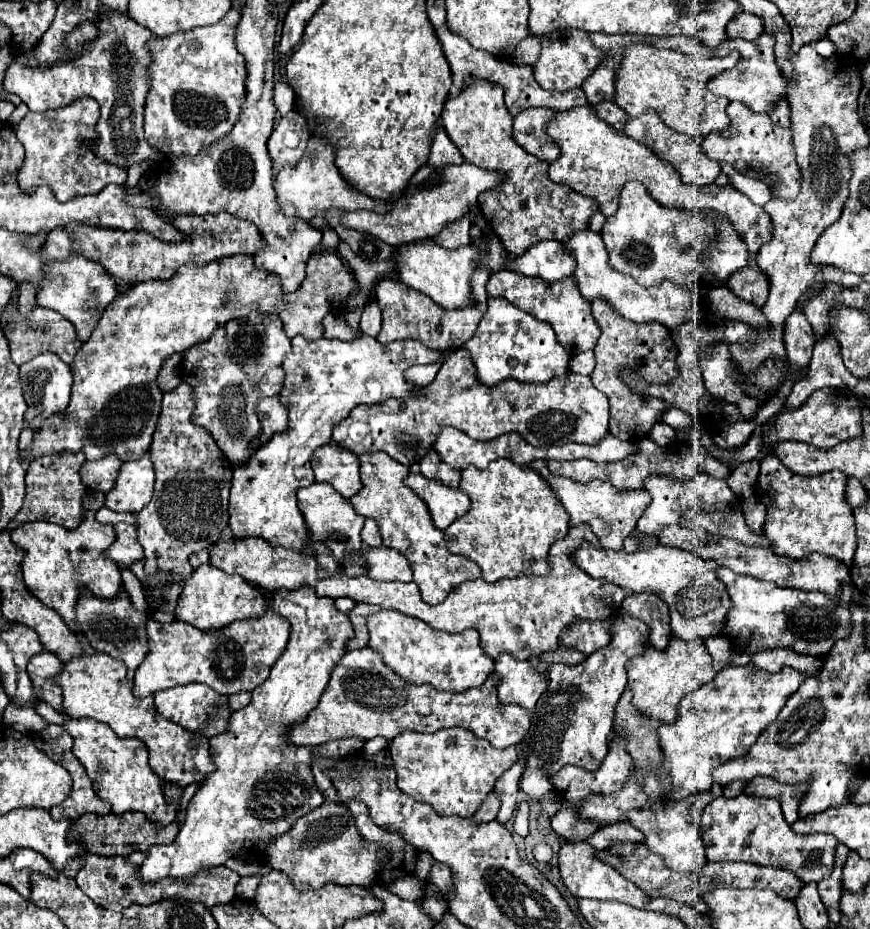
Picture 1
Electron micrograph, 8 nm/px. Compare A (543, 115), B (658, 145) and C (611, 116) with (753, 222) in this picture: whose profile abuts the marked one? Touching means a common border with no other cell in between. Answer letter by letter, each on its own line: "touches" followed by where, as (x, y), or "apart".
A: touches (552, 139)
B: touches (665, 161)
C: touches (604, 120)

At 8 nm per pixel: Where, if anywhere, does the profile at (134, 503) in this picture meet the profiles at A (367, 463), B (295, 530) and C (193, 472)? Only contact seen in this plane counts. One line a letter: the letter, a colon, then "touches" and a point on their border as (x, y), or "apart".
A: apart
B: apart
C: touches (154, 481)

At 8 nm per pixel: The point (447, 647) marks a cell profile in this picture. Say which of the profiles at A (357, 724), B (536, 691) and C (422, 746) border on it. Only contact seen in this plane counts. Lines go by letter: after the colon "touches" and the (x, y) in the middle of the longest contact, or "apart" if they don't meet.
A: touches (424, 683)
B: touches (493, 665)
C: apart

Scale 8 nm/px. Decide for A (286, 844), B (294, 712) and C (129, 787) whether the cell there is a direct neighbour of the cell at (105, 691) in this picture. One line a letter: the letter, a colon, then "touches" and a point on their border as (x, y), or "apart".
A: apart
B: touches (211, 760)
C: touches (122, 737)

